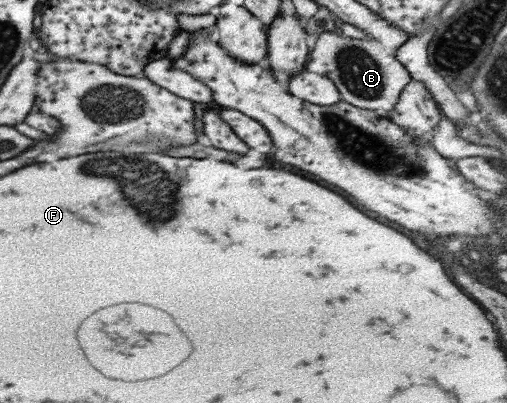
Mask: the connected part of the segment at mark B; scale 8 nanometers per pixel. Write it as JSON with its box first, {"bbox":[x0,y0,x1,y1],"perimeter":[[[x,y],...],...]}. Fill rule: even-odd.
{"bbox":[305,31,412,114],"perimeter":[[[334,31],[319,34],[314,49],[310,52],[310,56],[307,56],[305,71],[323,74],[329,78],[340,90],[342,101],[361,109],[384,114],[394,110],[401,92],[412,79],[401,61],[388,54],[386,50],[382,50],[376,42],[346,37]]]}

